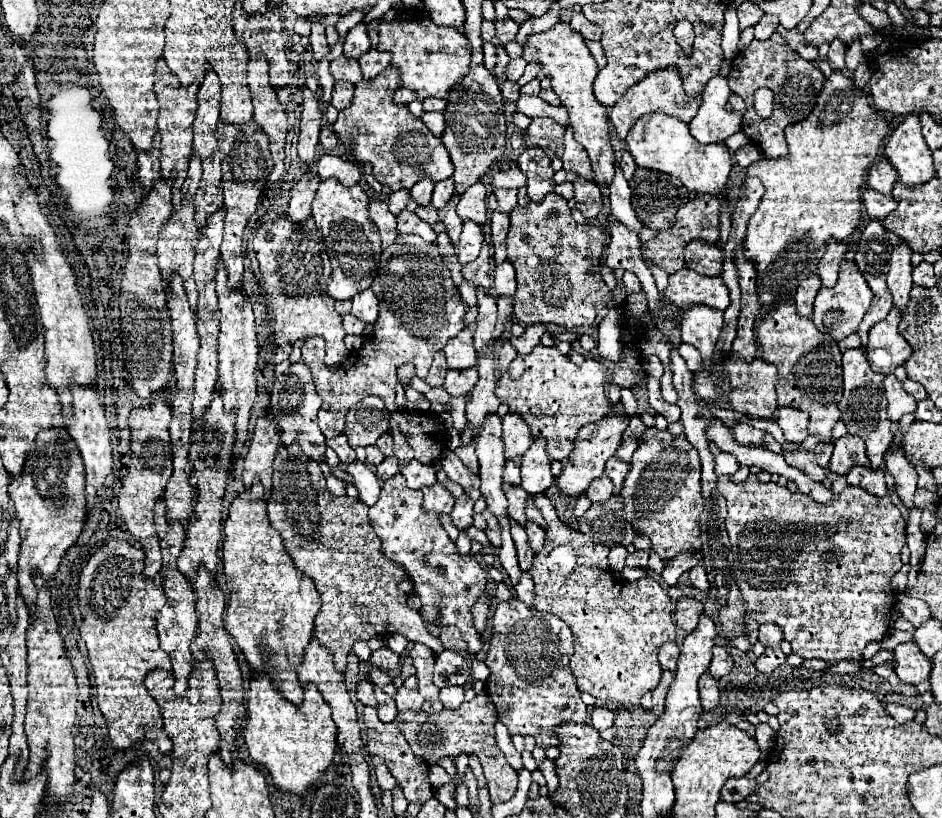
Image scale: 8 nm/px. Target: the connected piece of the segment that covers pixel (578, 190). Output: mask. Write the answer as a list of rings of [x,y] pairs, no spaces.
[[[576,178],[574,180],[574,200],[576,200],[576,208],[586,218],[596,218],[602,210],[600,188],[586,178]]]

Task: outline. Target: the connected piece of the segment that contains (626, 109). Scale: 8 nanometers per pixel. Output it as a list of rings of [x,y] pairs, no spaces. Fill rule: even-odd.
[[[664,68],[664,70],[650,74],[648,78],[640,80],[636,86],[630,86],[628,92],[624,92],[624,96],[608,110],[608,118],[618,132],[618,138],[624,140],[628,130],[632,128],[632,124],[648,112],[664,112],[664,114],[680,118],[682,122],[690,122],[694,118],[694,114],[698,112],[700,104],[702,104],[702,98],[688,98],[686,96],[686,92],[682,88],[680,72],[674,68]]]

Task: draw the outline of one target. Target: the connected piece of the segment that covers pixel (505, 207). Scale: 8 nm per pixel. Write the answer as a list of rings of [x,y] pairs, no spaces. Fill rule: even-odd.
[[[496,188],[494,190],[494,196],[498,200],[498,210],[500,212],[510,212],[514,206],[516,206],[516,190],[502,190],[502,188]]]

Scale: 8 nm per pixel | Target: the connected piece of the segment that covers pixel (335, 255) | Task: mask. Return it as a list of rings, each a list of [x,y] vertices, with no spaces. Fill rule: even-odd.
[[[336,178],[324,180],[318,186],[312,202],[312,218],[324,234],[326,252],[332,262],[332,276],[328,280],[328,296],[334,300],[350,300],[354,294],[370,288],[382,254],[380,234],[374,222],[368,220],[368,196],[356,186],[342,186]]]

